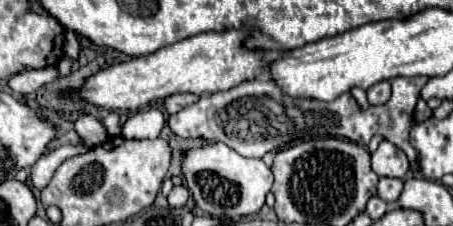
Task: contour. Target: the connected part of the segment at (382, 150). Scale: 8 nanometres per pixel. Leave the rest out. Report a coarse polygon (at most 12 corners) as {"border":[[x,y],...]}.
{"border":[[388,140],[372,154],[378,176],[406,178],[406,154]]}

